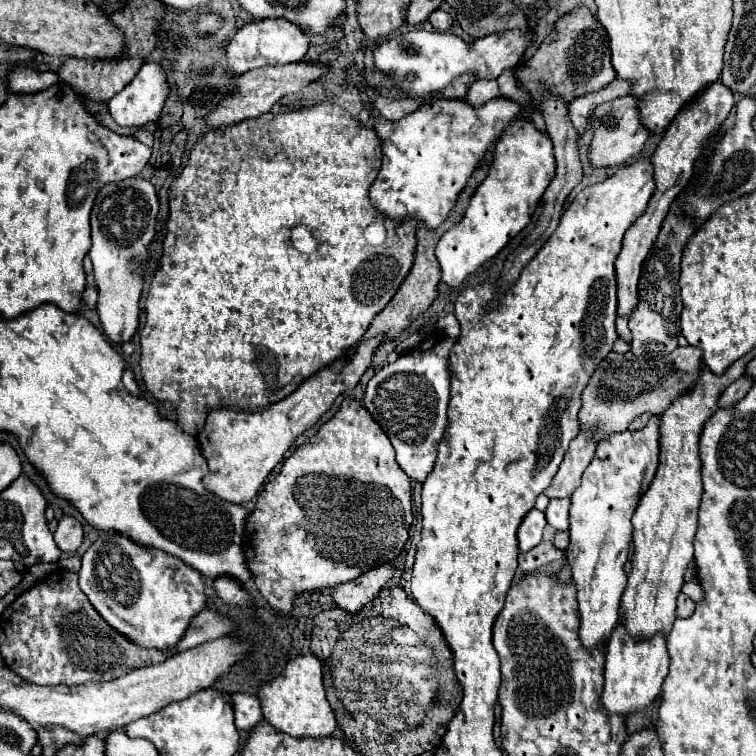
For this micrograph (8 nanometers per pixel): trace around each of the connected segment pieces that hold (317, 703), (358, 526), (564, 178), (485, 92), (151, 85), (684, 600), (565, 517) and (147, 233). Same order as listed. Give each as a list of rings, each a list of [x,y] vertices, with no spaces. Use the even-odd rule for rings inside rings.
[[[301,654],[287,662],[283,672],[259,690],[259,702],[267,722],[295,738],[321,738],[331,736],[337,728],[335,714],[325,698],[321,662],[313,654]]]
[[[345,398],[341,402],[341,408],[337,410],[337,414],[319,428],[319,432],[315,434],[315,438],[311,442],[299,446],[293,452],[293,456],[285,460],[279,476],[273,482],[267,482],[263,486],[261,494],[257,496],[255,510],[251,512],[251,516],[247,518],[247,524],[245,524],[245,538],[247,538],[245,544],[251,548],[251,554],[245,554],[247,566],[249,566],[249,570],[251,570],[253,578],[255,578],[255,584],[259,588],[259,592],[271,604],[271,608],[275,608],[277,612],[287,614],[293,608],[295,596],[301,594],[301,592],[305,592],[305,590],[331,588],[331,586],[337,586],[337,584],[343,584],[343,582],[349,582],[349,580],[361,576],[363,572],[367,572],[373,566],[395,562],[401,556],[401,550],[403,550],[403,546],[407,542],[407,530],[411,526],[411,520],[413,520],[413,514],[411,514],[411,480],[405,476],[405,472],[399,470],[399,464],[395,462],[393,446],[391,446],[389,438],[385,436],[385,432],[381,432],[381,428],[377,428],[377,422],[369,416],[369,412],[365,412],[365,408],[357,400]],[[319,486],[327,486],[325,490],[331,490],[331,492],[325,494],[325,496],[315,496],[315,492],[317,492]]]
[[[549,98],[543,102],[543,118],[545,118],[545,124],[547,124],[547,134],[549,138],[553,140],[553,146],[555,146],[555,160],[557,160],[557,174],[555,178],[551,180],[551,184],[547,186],[545,194],[543,194],[543,214],[537,222],[537,226],[531,230],[531,234],[525,238],[525,242],[513,252],[509,254],[507,262],[505,262],[505,268],[503,268],[503,274],[499,278],[499,286],[505,290],[509,288],[517,276],[521,274],[521,270],[527,266],[527,262],[541,250],[541,246],[549,240],[549,236],[555,232],[557,224],[559,224],[559,218],[563,214],[563,204],[565,204],[565,198],[569,196],[569,192],[581,182],[583,178],[583,168],[581,168],[581,162],[579,162],[579,150],[577,150],[577,130],[573,128],[571,120],[569,120],[569,110],[567,110],[567,104],[563,100],[557,100],[557,98]]]
[[[477,80],[477,84],[473,84],[471,92],[467,94],[471,106],[483,106],[493,98],[497,98],[497,80]]]
[[[145,62],[141,66],[141,70],[135,74],[135,78],[117,94],[113,96],[107,106],[109,106],[109,114],[113,116],[113,120],[119,126],[127,126],[127,128],[141,128],[149,122],[157,122],[163,110],[163,104],[167,100],[169,94],[169,86],[165,82],[165,72],[159,64],[155,62]]]
[[[683,592],[677,596],[677,610],[675,616],[677,618],[689,618],[695,612],[695,602],[691,598],[687,598]]]
[[[569,498],[549,500],[545,516],[555,530],[567,530],[569,528]]]
[[[125,178],[105,184],[95,198],[91,210],[91,262],[93,276],[99,286],[97,312],[105,336],[123,344],[133,338],[139,328],[139,300],[143,290],[143,262],[155,236],[159,216],[159,198],[155,186],[143,178]]]

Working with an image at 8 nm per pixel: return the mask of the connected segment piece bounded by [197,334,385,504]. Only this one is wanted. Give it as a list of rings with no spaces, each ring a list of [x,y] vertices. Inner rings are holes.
[[[379,334],[367,342],[359,344],[359,352],[353,356],[337,358],[323,370],[319,370],[313,378],[303,380],[303,384],[283,398],[281,402],[275,402],[267,410],[261,412],[237,412],[229,408],[211,410],[207,416],[207,422],[203,430],[197,434],[199,446],[203,456],[209,464],[209,474],[205,476],[205,486],[217,494],[219,498],[233,502],[233,504],[247,504],[269,472],[283,460],[283,454],[293,446],[295,438],[303,434],[307,428],[311,428],[335,402],[335,398],[357,386],[361,376],[367,372],[367,368],[373,362],[375,350],[383,344],[385,334]]]

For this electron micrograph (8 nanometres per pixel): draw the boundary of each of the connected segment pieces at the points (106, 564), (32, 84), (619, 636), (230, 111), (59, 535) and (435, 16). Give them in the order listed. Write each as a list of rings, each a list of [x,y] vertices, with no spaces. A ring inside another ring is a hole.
[[[125,536],[97,538],[97,542],[93,542],[91,548],[83,554],[81,562],[83,564],[79,570],[79,586],[93,608],[113,630],[121,632],[121,636],[127,636],[129,642],[139,644],[139,648],[155,648],[163,652],[175,648],[189,628],[193,616],[197,616],[207,604],[205,582],[195,568],[187,566],[177,556],[137,546]],[[107,594],[123,606],[138,604],[138,609],[145,610],[146,616],[151,616],[151,628],[135,628],[115,616],[113,610],[107,606]]]
[[[15,68],[15,72],[9,78],[9,84],[15,92],[21,94],[31,94],[31,92],[41,92],[47,90],[49,86],[57,84],[59,78],[53,72],[35,72],[31,68]]]
[[[617,624],[613,634],[607,640],[605,656],[605,688],[603,688],[603,706],[613,714],[629,714],[635,710],[645,710],[661,692],[661,684],[669,670],[667,638],[665,634],[655,634],[647,640],[631,636],[623,624]]]
[[[303,60],[303,62],[293,62],[293,64],[285,64],[285,66],[263,66],[257,70],[249,70],[241,76],[237,76],[233,82],[237,86],[237,92],[227,96],[211,116],[207,116],[205,120],[213,126],[221,126],[221,124],[237,124],[241,120],[247,118],[257,118],[265,112],[269,112],[273,108],[275,102],[279,102],[283,96],[289,96],[293,92],[299,92],[303,86],[307,86],[309,82],[321,78],[327,72],[327,64],[323,62],[311,62],[311,60]]]
[[[63,516],[53,536],[55,536],[55,544],[63,554],[73,554],[83,542],[83,526],[73,516]]]
[[[435,10],[435,12],[429,16],[429,22],[433,24],[433,28],[445,32],[445,30],[451,28],[451,22],[453,22],[453,20],[451,20],[451,16],[449,16],[447,12],[443,12],[443,10]]]

